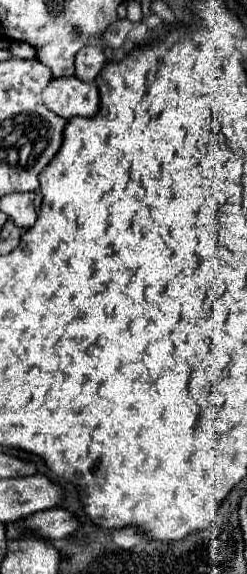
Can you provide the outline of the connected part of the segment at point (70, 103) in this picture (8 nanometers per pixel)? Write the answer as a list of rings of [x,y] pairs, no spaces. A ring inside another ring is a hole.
[[[69,77],[69,79],[53,79],[49,83],[49,87],[43,91],[43,101],[45,107],[53,113],[57,113],[63,119],[71,119],[71,117],[93,117],[99,111],[99,89],[95,83],[85,83],[77,77]]]

